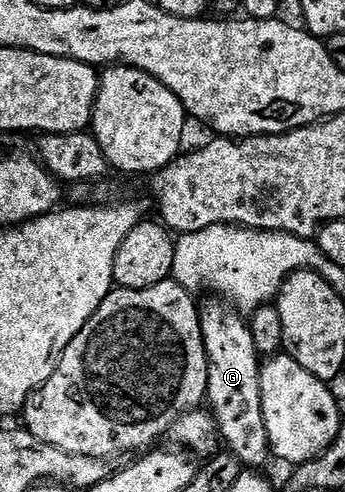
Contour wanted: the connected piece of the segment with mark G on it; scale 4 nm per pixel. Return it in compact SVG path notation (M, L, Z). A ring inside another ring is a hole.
M214 306L211 310L203 309L201 311L200 317L202 320L202 339L204 340L204 348L206 349L206 359L208 360L208 388L206 389L207 399L212 403L214 401L214 406L218 409L218 414L216 413L217 421L220 423L220 434L226 437L226 442L228 445L229 453L237 455L242 461L243 467L246 468L262 468L262 465L266 462L266 454L271 453L271 448L269 441L266 437L266 421L264 420L264 412L261 408L261 369L260 369L260 357L256 350L255 344L253 344L252 332L248 325L247 319L243 317L241 313L235 312L233 309L225 308L226 310L221 310L220 307Z

